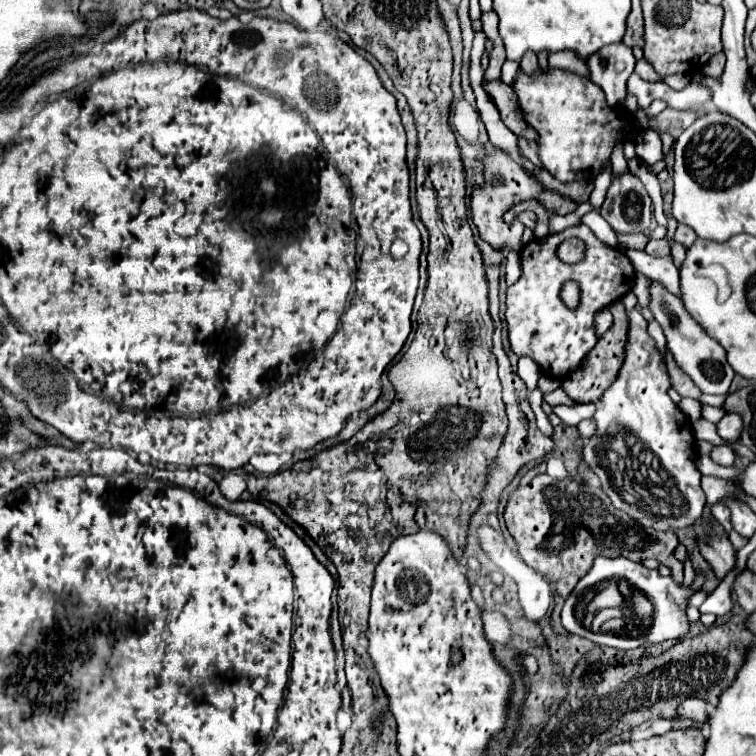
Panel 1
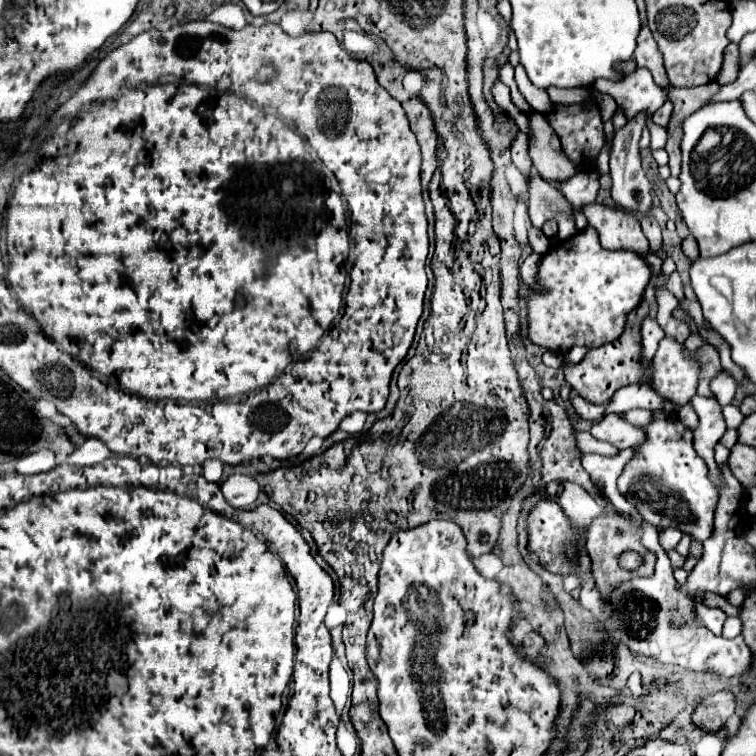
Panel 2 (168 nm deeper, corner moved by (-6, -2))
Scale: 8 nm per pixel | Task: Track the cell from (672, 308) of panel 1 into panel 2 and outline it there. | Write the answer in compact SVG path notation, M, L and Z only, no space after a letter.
M720 372L720 374L712 380L710 388L712 388L712 392L716 394L718 404L720 404L720 406L726 406L726 404L730 404L732 398L734 398L736 382L734 382L734 378L730 378L728 372Z

